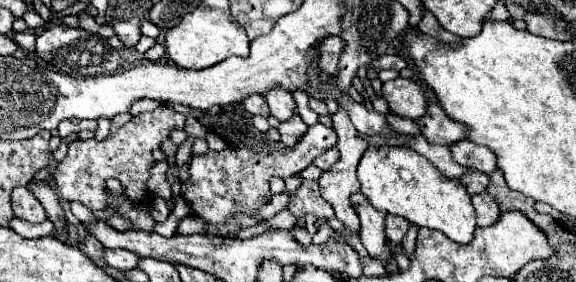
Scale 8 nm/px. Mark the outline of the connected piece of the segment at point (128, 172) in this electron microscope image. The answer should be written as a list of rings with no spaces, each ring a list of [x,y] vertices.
[[[158,107],[152,113],[140,113],[132,117],[126,125],[122,125],[116,131],[116,135],[106,137],[104,141],[96,141],[96,139],[72,141],[68,145],[66,157],[54,169],[54,181],[56,181],[58,195],[70,203],[80,201],[92,211],[102,211],[106,207],[104,183],[108,177],[116,177],[124,185],[126,195],[134,203],[140,203],[140,201],[144,203],[148,197],[148,191],[146,191],[148,169],[154,163],[150,151],[158,149],[162,139],[174,127],[182,127],[184,121],[186,117],[182,113],[176,113],[172,107]]]

